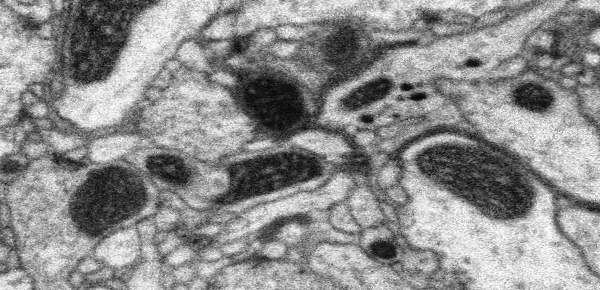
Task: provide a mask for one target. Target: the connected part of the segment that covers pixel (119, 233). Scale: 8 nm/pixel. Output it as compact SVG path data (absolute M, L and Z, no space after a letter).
M133 227L113 231L91 251L92 258L99 265L110 267L118 274L139 261L140 255L140 239Z

